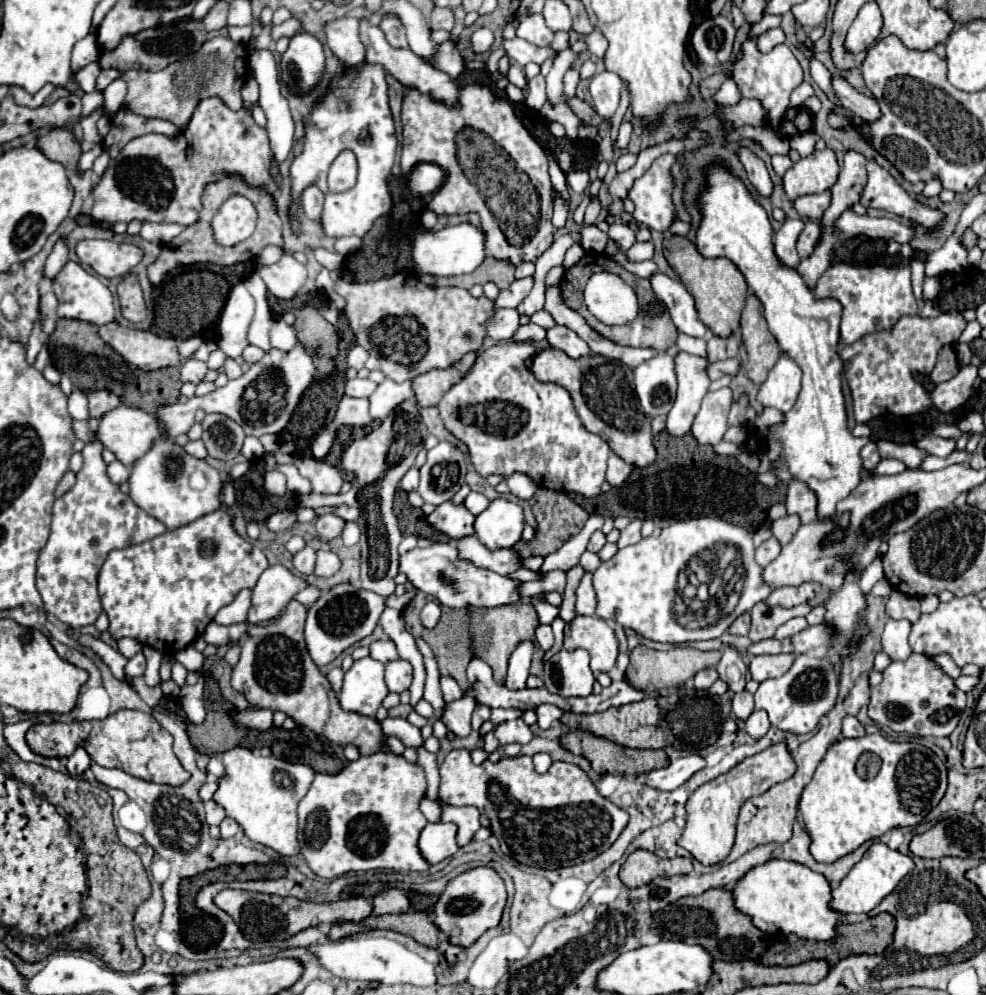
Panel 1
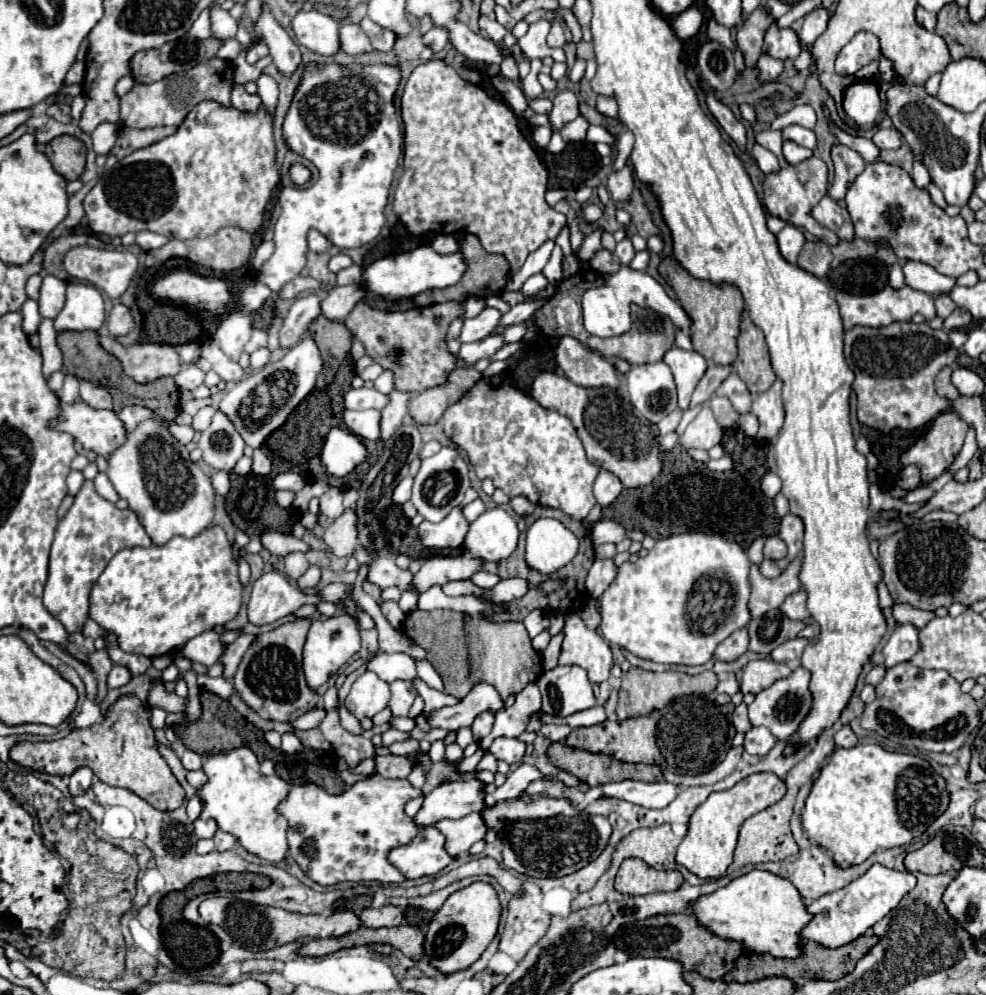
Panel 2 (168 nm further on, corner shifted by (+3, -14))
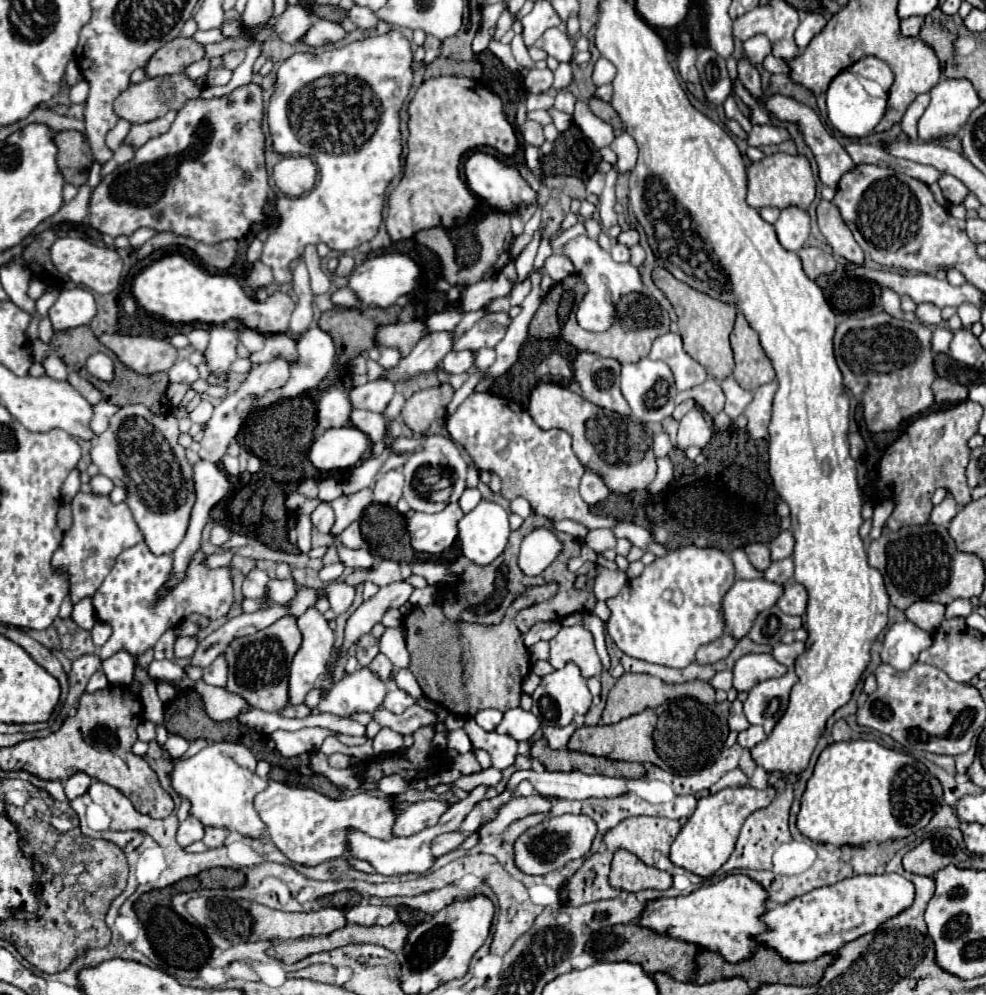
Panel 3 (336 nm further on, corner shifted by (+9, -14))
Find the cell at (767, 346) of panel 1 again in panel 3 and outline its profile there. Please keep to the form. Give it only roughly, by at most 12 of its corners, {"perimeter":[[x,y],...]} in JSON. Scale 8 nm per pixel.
{"perimeter":[[736,315],[730,343],[734,379],[754,391],[774,381],[758,333]]}

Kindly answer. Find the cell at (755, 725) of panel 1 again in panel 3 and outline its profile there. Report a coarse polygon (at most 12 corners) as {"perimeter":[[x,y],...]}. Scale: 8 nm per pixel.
{"perimeter":[[748,727],[738,733],[738,743],[746,749],[766,739],[762,727]]}

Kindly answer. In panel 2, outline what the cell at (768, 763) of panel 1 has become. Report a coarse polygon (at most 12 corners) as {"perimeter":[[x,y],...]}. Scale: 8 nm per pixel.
{"perimeter":[[754,773],[710,793],[690,817],[676,863],[726,875],[740,825],[786,785]]}

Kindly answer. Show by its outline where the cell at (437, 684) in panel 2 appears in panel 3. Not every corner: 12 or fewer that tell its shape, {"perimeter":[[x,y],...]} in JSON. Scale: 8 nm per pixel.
{"perimeter":[[398,629],[384,631],[380,653],[396,667],[410,663],[406,643]]}

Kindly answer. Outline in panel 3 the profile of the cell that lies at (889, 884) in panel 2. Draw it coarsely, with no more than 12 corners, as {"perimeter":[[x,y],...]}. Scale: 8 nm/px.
{"perimeter":[[898,873],[770,905],[756,941],[788,963],[834,953],[914,903]]}

